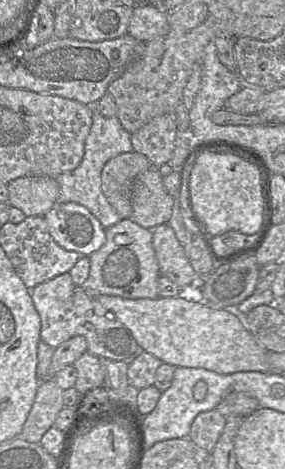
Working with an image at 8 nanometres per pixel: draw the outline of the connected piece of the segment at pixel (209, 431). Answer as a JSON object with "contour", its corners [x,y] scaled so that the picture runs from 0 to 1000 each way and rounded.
{"contour":[[[758,872],[695,883],[660,934],[709,959],[740,966],[793,906],[796,893]]]}

